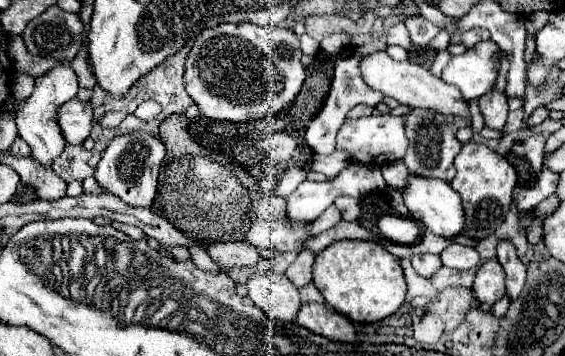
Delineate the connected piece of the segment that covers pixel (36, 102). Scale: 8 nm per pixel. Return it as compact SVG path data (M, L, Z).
M62 64L60 68L52 68L44 76L36 78L32 94L24 102L18 104L18 110L16 110L18 134L20 134L20 138L24 138L30 144L32 158L44 166L52 166L54 158L60 156L66 146L66 140L56 122L56 110L60 104L76 98L76 92L78 92L78 78L70 64Z

